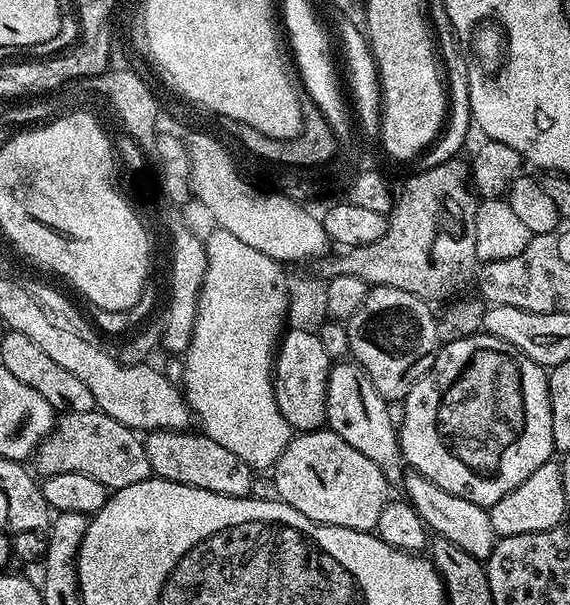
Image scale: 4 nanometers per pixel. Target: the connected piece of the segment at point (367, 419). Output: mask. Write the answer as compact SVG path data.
M352 359L336 362L328 370L325 382L327 383L327 403L325 404L325 419L328 428L332 429L339 439L351 443L355 451L367 455L379 471L390 483L402 480L405 458L401 456L399 429L391 423L389 402L379 391L375 391L375 383L363 371L363 367Z

